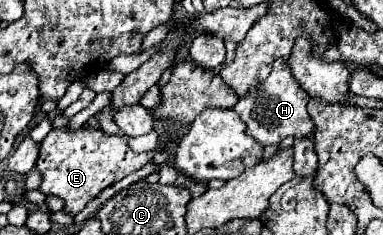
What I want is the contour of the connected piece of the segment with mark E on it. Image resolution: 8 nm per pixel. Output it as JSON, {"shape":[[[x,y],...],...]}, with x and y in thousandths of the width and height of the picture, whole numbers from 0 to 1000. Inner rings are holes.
{"shape":[[[138,549],[102,609],[102,677],[91,694],[91,719],[107,736],[102,813],[164,847],[164,898],[196,923],[243,838],[258,830],[258,813],[368,719],[394,677],[399,651],[347,651],[326,591],[305,574],[274,574],[248,549],[206,549],[196,566],[175,549]]]}

